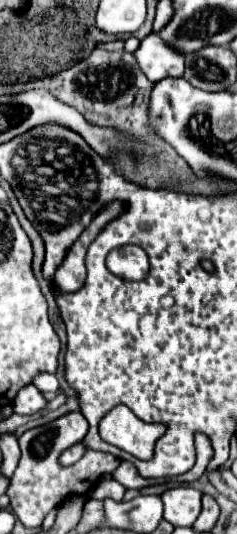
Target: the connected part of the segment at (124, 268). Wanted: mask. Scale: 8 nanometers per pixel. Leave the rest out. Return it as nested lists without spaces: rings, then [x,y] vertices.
[[[122,246],[106,256],[106,266],[122,280],[144,280],[148,274],[148,256],[140,246]]]

